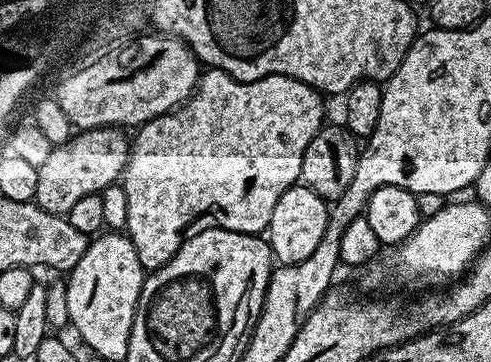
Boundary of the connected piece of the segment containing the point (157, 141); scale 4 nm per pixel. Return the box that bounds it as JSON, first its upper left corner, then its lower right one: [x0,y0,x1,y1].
[120,67,326,272]

